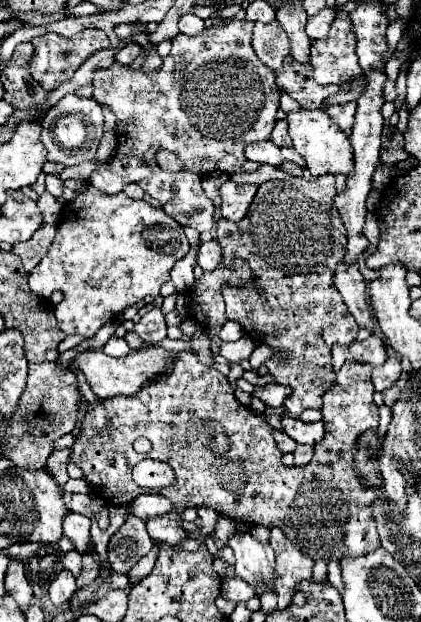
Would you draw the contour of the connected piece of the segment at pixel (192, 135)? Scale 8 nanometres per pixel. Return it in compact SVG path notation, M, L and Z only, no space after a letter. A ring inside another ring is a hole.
M227 19L225 23L205 27L195 37L179 33L173 39L171 53L163 59L163 67L155 73L147 75L121 63L115 63L111 69L95 71L93 97L117 115L119 147L111 161L91 173L89 183L105 193L119 193L123 185L137 183L145 193L161 201L163 211L179 225L193 227L201 233L209 231L213 227L215 205L201 187L205 165L207 173L219 170L232 175L240 172L243 163L247 161L245 147L255 141L267 141L277 121L275 111L279 109L279 91L275 85L275 73L255 55L251 47L251 33L251 21ZM159 149L169 149L177 153L177 157L185 165L185 173L167 173L159 169L155 163L155 153Z

